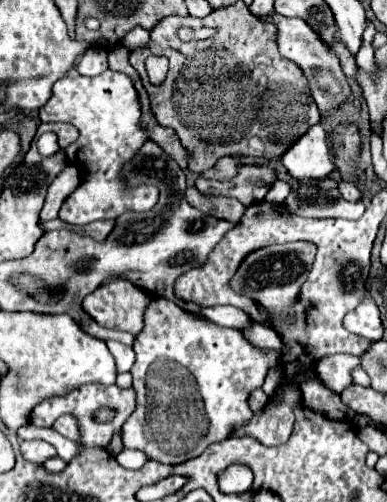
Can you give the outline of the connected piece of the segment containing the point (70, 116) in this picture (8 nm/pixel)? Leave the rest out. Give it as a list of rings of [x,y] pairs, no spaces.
[[[107,69],[97,77],[69,75],[53,85],[53,97],[39,109],[41,121],[65,121],[79,129],[79,139],[65,149],[71,163],[83,163],[91,185],[80,185],[63,203],[59,217],[74,225],[101,219],[115,219],[125,211],[149,211],[157,203],[156,186],[142,184],[128,187],[121,175],[121,165],[133,157],[147,135],[139,127],[139,101],[131,79],[125,73]]]

